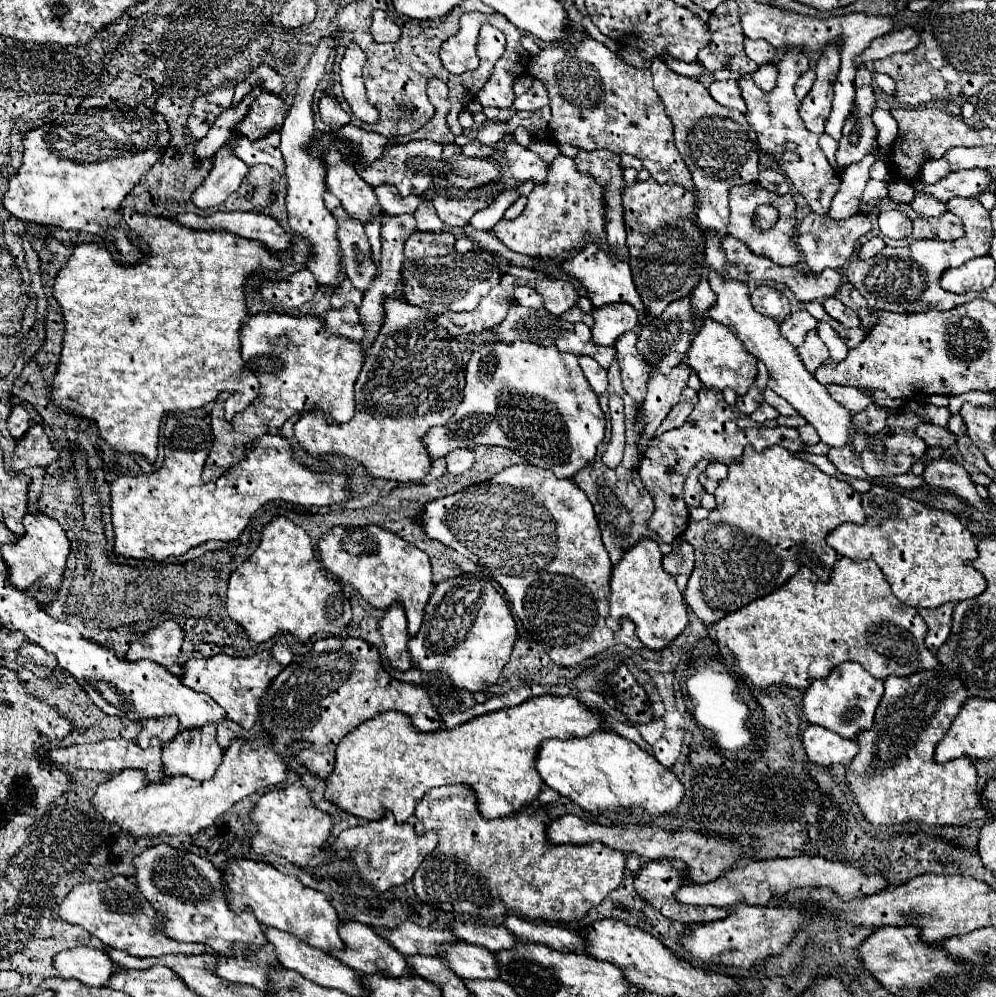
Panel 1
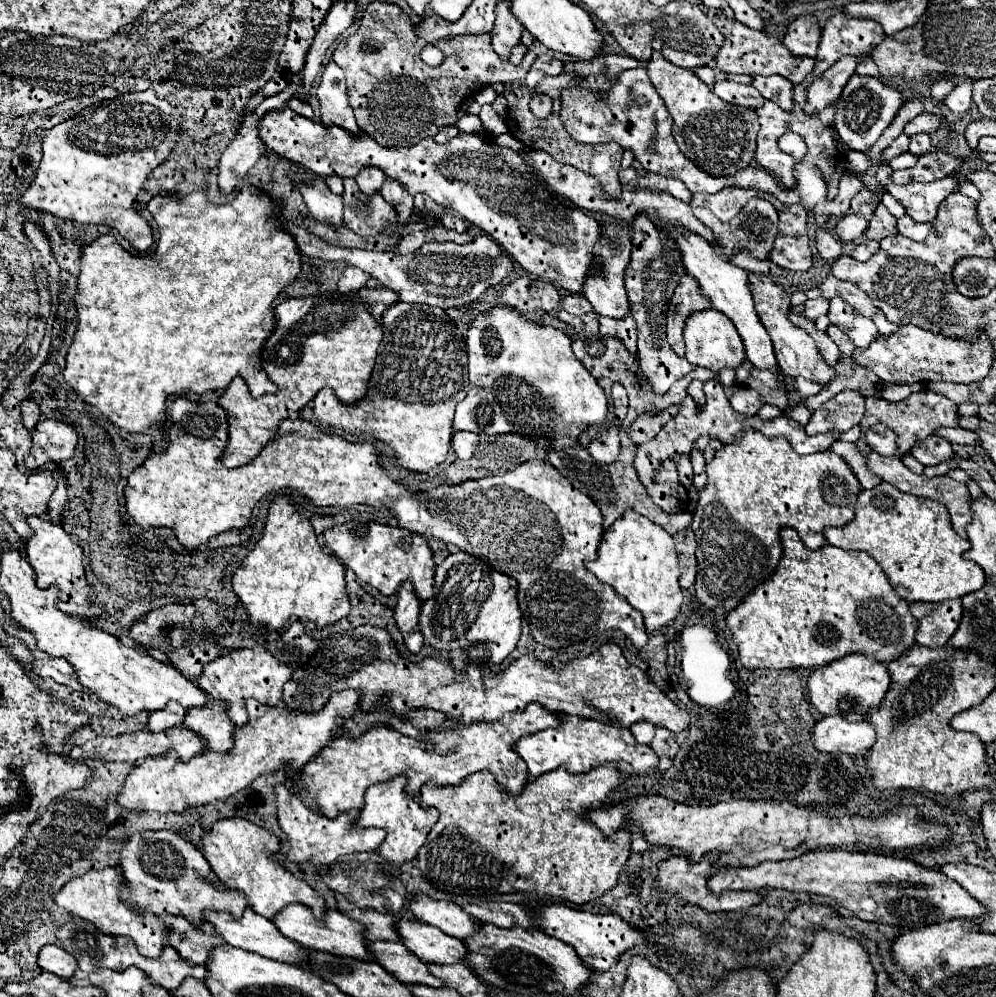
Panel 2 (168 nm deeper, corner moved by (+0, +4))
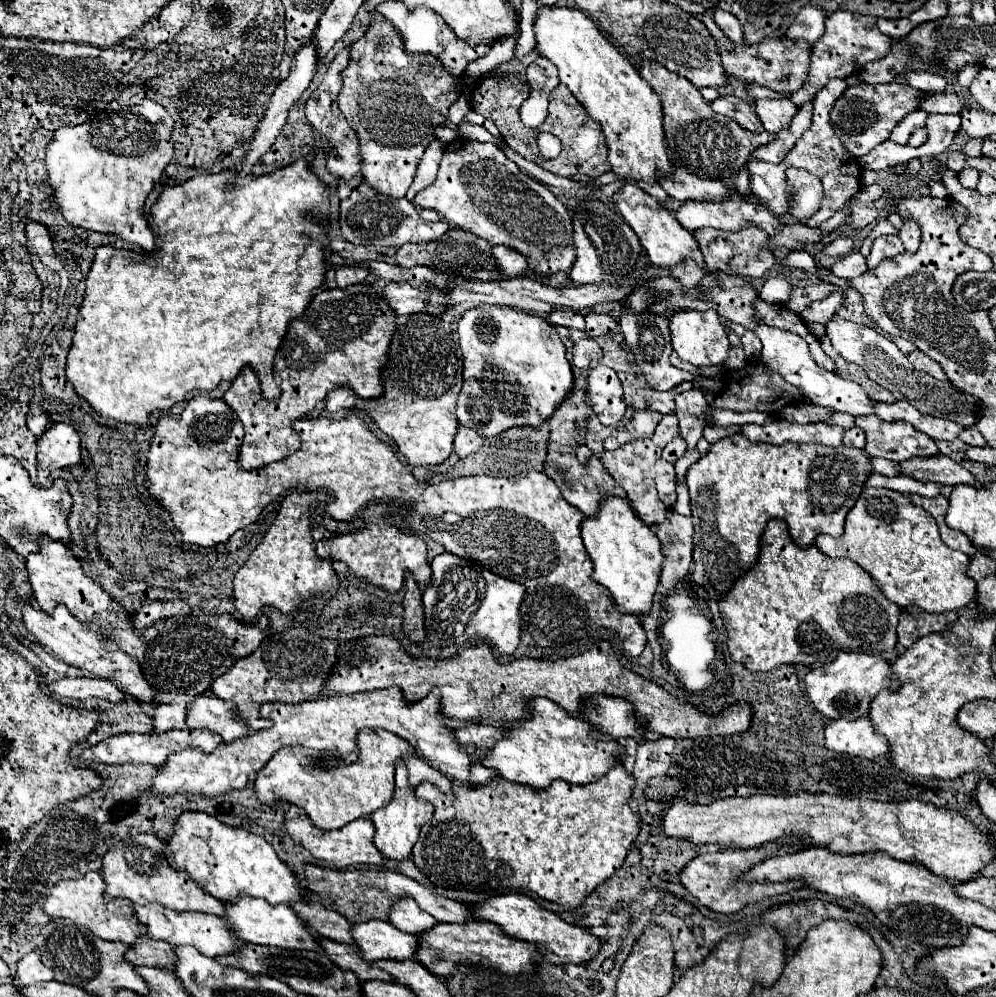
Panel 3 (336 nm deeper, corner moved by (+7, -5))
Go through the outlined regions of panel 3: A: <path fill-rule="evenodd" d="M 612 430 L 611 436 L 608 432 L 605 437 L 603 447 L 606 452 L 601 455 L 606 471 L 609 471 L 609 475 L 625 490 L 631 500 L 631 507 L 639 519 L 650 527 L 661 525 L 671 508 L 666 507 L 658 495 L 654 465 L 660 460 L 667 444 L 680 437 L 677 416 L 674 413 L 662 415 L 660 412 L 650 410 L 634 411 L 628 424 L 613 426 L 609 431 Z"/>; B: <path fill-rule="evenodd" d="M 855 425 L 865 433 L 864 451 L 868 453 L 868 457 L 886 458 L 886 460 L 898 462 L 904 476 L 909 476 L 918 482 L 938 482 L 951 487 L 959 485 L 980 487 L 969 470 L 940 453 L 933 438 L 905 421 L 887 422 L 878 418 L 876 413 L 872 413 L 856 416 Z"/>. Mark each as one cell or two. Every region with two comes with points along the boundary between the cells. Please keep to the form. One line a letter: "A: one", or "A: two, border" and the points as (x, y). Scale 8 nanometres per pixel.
A: two, border (663, 415), (656, 424), (651, 436), (631, 439), (621, 447), (606, 451)
B: two, border (939, 454), (930, 457), (913, 457), (899, 463)

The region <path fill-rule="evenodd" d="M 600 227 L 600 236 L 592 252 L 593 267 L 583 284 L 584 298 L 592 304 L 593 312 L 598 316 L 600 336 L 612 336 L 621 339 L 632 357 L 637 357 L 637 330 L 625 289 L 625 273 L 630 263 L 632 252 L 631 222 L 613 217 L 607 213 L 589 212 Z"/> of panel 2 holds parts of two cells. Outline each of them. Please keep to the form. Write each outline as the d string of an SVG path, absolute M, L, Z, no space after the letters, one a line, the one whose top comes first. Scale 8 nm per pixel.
M589 212L600 227L600 236L595 243L592 252L593 267L583 284L584 298L592 304L593 312L599 316L622 319L629 315L629 301L625 289L625 273L630 263L632 252L632 233L631 222L613 217L607 213Z
M632 314L622 319L598 316L600 336L621 339L632 357L637 357L637 330Z

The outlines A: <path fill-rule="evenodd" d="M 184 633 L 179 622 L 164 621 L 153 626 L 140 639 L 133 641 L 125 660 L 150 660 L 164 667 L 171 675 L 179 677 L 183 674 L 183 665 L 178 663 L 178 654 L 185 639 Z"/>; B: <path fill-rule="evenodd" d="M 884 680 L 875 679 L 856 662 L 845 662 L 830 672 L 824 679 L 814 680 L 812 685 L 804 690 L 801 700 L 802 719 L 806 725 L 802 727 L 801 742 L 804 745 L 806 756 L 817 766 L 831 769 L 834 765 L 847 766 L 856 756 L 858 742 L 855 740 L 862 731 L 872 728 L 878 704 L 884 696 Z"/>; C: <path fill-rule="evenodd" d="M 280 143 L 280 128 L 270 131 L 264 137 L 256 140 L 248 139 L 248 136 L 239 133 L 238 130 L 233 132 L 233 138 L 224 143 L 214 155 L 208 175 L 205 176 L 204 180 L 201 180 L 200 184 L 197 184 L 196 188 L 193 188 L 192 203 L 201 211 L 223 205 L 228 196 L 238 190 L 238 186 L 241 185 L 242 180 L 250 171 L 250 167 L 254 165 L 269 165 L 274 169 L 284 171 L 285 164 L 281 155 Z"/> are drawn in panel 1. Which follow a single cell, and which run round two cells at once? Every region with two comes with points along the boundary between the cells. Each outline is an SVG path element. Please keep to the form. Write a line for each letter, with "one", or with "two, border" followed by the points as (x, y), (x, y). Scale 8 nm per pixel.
A: one
B: two, border (806, 725), (820, 725), (844, 738), (854, 740)
C: two, border (233, 138), (232, 152), (250, 166)

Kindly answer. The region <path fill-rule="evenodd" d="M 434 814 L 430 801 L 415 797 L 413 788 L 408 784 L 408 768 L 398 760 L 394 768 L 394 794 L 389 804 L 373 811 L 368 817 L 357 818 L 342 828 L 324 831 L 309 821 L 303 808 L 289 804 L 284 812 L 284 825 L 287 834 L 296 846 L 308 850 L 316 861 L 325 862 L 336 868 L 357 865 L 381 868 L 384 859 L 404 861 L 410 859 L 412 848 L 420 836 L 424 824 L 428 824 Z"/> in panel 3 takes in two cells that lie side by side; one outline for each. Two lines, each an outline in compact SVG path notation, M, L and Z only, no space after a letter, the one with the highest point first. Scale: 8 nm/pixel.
M398 760L394 768L394 794L389 804L378 808L368 816L375 827L375 847L391 861L404 861L410 859L412 848L420 836L424 824L428 824L434 814L434 807L430 801L420 800L415 797L413 788L408 784L408 768L401 760Z
M289 804L284 812L284 825L295 845L308 850L316 861L325 862L336 868L347 868L359 864L364 867L381 868L384 864L384 856L377 850L374 843L375 827L368 817L357 818L337 830L324 831L316 828L309 821L303 808Z

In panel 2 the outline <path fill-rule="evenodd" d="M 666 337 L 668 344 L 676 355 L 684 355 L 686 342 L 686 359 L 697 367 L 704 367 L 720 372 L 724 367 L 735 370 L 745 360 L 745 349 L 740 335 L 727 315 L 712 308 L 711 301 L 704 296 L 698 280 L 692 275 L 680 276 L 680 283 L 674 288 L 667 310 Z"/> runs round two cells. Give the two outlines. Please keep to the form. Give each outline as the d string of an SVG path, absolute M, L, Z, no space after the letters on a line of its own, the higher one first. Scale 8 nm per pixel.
M686 273L685 275L681 275L680 283L678 283L676 288L674 288L674 293L670 299L666 322L667 341L668 344L672 346L672 350L676 352L676 355L680 355L680 357L684 355L683 331L685 321L688 319L690 313L708 308L712 308L712 303L707 297L704 296L703 292L701 291L700 284L698 284L698 280L694 279L692 275L688 275Z
M714 308L691 312L686 319L683 331L686 342L686 359L697 367L720 372L724 367L735 370L745 360L745 349L740 335L727 315Z

